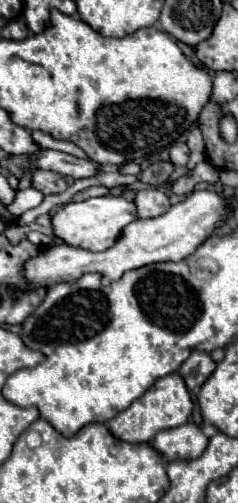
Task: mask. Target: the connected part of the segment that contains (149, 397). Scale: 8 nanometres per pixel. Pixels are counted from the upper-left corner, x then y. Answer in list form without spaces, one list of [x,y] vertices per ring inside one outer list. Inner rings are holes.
[[[173,372],[173,374],[167,374],[167,376],[159,378],[127,410],[123,410],[115,418],[111,418],[107,422],[107,426],[113,432],[113,436],[117,436],[119,440],[125,440],[125,442],[151,442],[153,436],[159,430],[185,424],[189,420],[191,412],[193,412],[193,400],[191,400],[191,394],[185,386],[185,380],[179,372]]]

